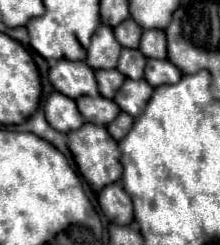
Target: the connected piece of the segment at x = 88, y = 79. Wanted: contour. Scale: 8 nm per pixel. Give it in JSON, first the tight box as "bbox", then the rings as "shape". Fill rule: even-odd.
{"bbox":[49,59,99,99],"shape":[[[59,59],[49,69],[49,81],[59,93],[71,99],[77,99],[81,95],[99,95],[95,73],[85,61]]]}

